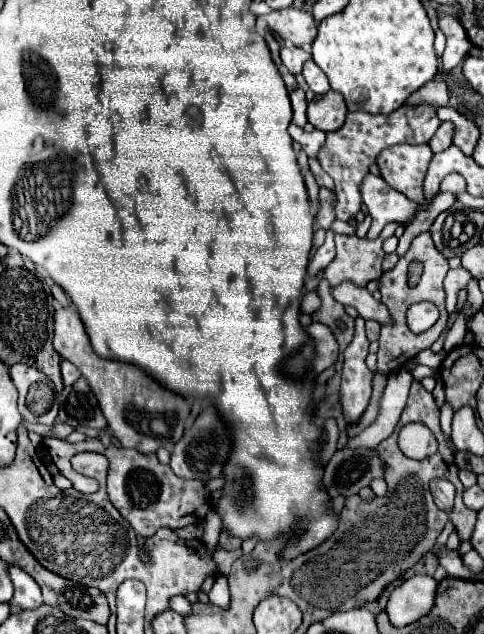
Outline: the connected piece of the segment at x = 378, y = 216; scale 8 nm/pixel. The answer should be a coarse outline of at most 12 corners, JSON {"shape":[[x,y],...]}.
{"shape":[[371,173],[361,195],[371,215],[367,239],[387,223],[407,225],[419,209]]}

